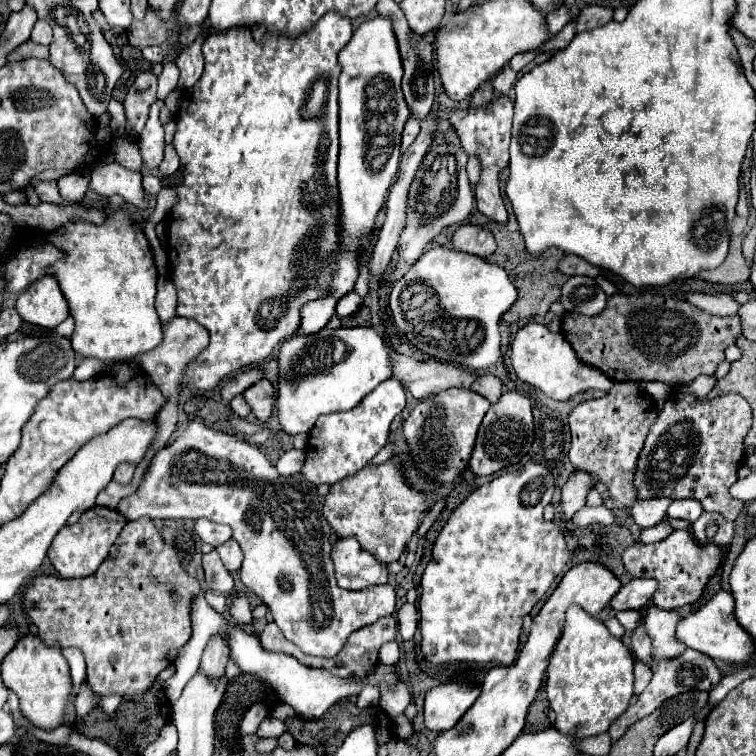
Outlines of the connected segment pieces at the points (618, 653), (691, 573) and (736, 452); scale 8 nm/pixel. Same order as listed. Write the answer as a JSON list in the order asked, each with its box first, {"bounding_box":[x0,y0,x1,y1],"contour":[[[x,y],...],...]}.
[{"bounding_box":[546,606,634,738],"contour":[[[572,606],[566,612],[566,624],[546,672],[546,694],[550,708],[556,712],[554,726],[564,734],[574,730],[578,738],[608,732],[610,724],[628,708],[634,696],[632,666],[634,656],[622,640],[612,636],[600,620]]]},{"bounding_box":[622,530,726,610],"contour":[[[674,530],[668,538],[662,542],[652,544],[652,554],[645,554],[645,546],[640,542],[634,543],[622,556],[622,562],[626,570],[634,578],[654,578],[658,580],[658,590],[652,596],[652,604],[664,608],[664,610],[676,610],[686,604],[694,604],[700,600],[706,584],[716,574],[724,560],[726,552],[724,548],[716,544],[700,544],[690,534],[690,530]]]},{"bounding_box":[638,394,751,520],"contour":[[[692,394],[668,396],[638,460],[638,498],[696,498],[706,512],[720,512],[724,518],[736,520],[744,510],[744,502],[730,496],[730,486],[738,480],[738,470],[744,464],[744,438],[750,426],[751,407],[738,394],[706,402]]]}]

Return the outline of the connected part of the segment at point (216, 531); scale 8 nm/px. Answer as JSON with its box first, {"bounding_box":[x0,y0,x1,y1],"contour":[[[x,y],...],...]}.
{"bounding_box":[194,518,232,546],"contour":[[[196,518],[194,520],[194,532],[200,536],[202,542],[212,544],[212,546],[218,546],[218,544],[226,542],[228,538],[232,538],[232,530],[228,526],[216,524],[208,518]]]}

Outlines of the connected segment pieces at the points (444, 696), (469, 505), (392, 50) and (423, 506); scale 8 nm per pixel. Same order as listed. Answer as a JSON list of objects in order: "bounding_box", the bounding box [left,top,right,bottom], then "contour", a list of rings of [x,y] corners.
[{"bounding_box":[424,682,480,732],"contour":[[[446,682],[426,692],[424,726],[432,732],[450,730],[480,696],[480,686],[468,682]]]},{"bounding_box":[420,462,570,662],"contour":[[[528,462],[522,470],[480,486],[452,512],[422,574],[420,632],[428,662],[514,662],[524,616],[552,586],[570,556],[560,528],[546,524],[542,516],[554,490],[552,470]]]},{"bounding_box":[298,18,412,334],"contour":[[[370,18],[358,26],[344,52],[338,54],[338,102],[340,102],[340,224],[342,224],[342,252],[332,280],[332,294],[326,300],[306,302],[302,306],[302,326],[298,334],[314,334],[326,326],[334,316],[336,302],[354,288],[358,278],[356,250],[364,236],[374,228],[384,196],[394,182],[400,164],[400,134],[404,122],[412,116],[402,94],[402,62],[396,46],[396,36],[388,18]]]},{"bounding_box":[324,456,434,562],"contour":[[[400,456],[378,466],[366,466],[358,474],[336,482],[324,502],[324,518],[338,538],[356,538],[378,562],[396,562],[420,526],[422,514],[434,504],[432,492],[416,490],[406,474]]]}]

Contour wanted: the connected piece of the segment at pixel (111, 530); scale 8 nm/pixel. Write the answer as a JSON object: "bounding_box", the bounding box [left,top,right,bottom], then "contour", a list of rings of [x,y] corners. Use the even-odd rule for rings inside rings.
{"bounding_box":[48,506,126,578],"contour":[[[94,506],[94,508],[86,510],[76,524],[66,524],[56,534],[56,538],[54,538],[54,542],[52,542],[50,550],[48,550],[48,558],[50,558],[52,566],[58,570],[58,574],[62,578],[86,578],[86,576],[92,576],[98,570],[98,566],[104,562],[104,558],[108,556],[112,544],[116,542],[116,536],[124,528],[124,524],[126,524],[126,518],[122,514],[118,514],[116,510],[100,508],[100,506]],[[102,514],[114,514],[114,516],[106,518]]]}

